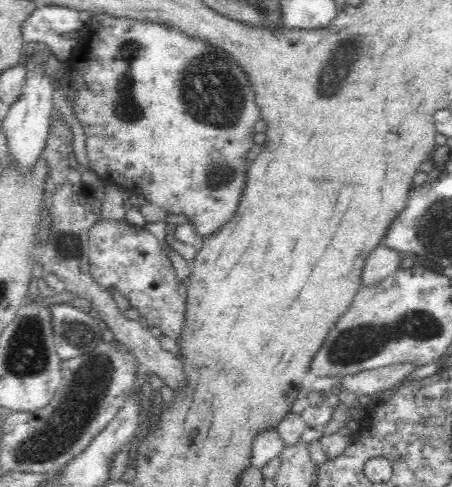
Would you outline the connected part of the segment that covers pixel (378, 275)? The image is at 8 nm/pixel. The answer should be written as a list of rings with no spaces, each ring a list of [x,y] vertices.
[[[378,245],[366,259],[362,269],[361,286],[372,286],[378,284],[389,274],[400,268],[402,254],[395,250],[390,250],[387,246]]]

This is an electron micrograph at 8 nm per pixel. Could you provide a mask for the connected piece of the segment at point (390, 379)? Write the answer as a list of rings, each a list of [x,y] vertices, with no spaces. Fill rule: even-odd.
[[[396,364],[388,367],[362,371],[341,377],[340,388],[353,392],[362,400],[370,401],[377,392],[390,389],[400,383],[416,368],[415,364]]]

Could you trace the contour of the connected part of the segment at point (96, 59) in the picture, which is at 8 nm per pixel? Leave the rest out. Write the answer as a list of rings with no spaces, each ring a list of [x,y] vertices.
[[[94,13],[86,24],[82,37],[77,42],[71,58],[71,70],[75,95],[70,106],[86,134],[85,148],[89,169],[96,172],[105,185],[114,185],[128,191],[131,195],[142,196],[169,215],[184,214],[187,216],[187,222],[194,225],[194,231],[202,238],[214,234],[236,214],[246,185],[246,168],[250,163],[246,156],[253,145],[254,125],[261,119],[261,115],[248,76],[228,53],[223,52],[220,48],[215,48],[210,43],[196,40],[178,29],[156,21],[142,21],[128,17],[115,17],[106,13]]]

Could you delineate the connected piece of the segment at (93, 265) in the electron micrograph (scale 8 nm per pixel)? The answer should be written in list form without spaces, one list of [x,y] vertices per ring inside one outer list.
[[[99,219],[89,228],[89,271],[92,279],[106,289],[108,293],[116,288],[122,296],[126,297],[139,312],[138,321],[143,328],[150,330],[149,326],[158,326],[162,333],[178,344],[181,338],[184,320],[186,320],[186,295],[182,295],[177,286],[176,269],[166,255],[160,240],[147,229],[131,225],[125,219]]]

